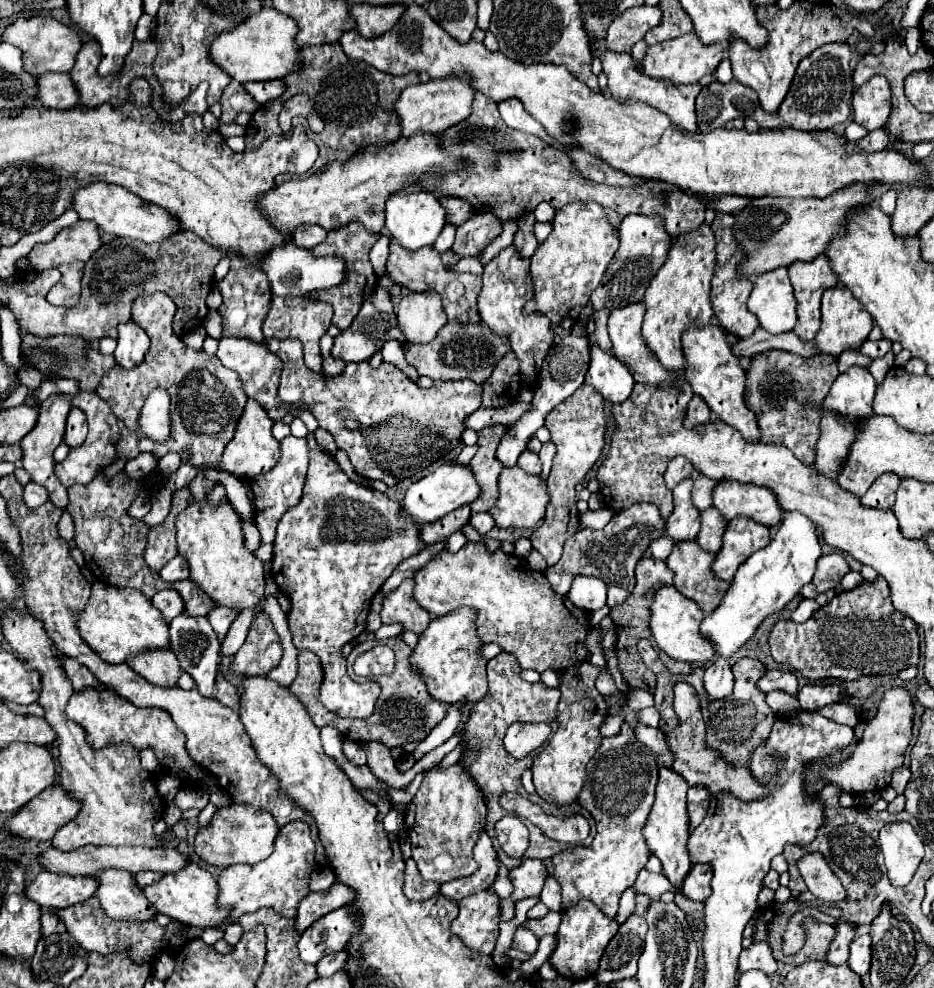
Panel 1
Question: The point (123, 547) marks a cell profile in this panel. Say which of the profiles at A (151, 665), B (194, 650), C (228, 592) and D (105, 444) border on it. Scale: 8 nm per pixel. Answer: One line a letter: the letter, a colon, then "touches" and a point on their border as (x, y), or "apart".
A: apart
B: touches (194, 615)
C: touches (203, 590)
D: touches (88, 482)

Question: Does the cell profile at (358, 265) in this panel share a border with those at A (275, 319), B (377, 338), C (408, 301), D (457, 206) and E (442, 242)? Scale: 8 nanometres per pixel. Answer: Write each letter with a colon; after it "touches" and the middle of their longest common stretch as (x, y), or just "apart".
A: touches (327, 302)
B: touches (360, 307)
C: apart
D: apart
E: apart

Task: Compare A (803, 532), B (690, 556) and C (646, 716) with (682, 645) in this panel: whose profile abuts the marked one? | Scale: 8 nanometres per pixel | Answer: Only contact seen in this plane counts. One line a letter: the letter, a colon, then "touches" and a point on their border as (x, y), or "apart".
A: touches (708, 638)
B: touches (689, 598)
C: apart

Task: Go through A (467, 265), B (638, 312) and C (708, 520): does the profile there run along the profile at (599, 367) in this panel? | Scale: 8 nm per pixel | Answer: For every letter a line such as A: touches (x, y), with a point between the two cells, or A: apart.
A: apart
B: touches (624, 364)
C: apart

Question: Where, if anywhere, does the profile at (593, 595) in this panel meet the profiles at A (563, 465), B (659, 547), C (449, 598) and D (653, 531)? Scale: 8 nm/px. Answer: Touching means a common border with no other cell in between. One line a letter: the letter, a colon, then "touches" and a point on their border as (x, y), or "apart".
A: apart
B: apart
C: touches (575, 605)
D: touches (593, 576)

